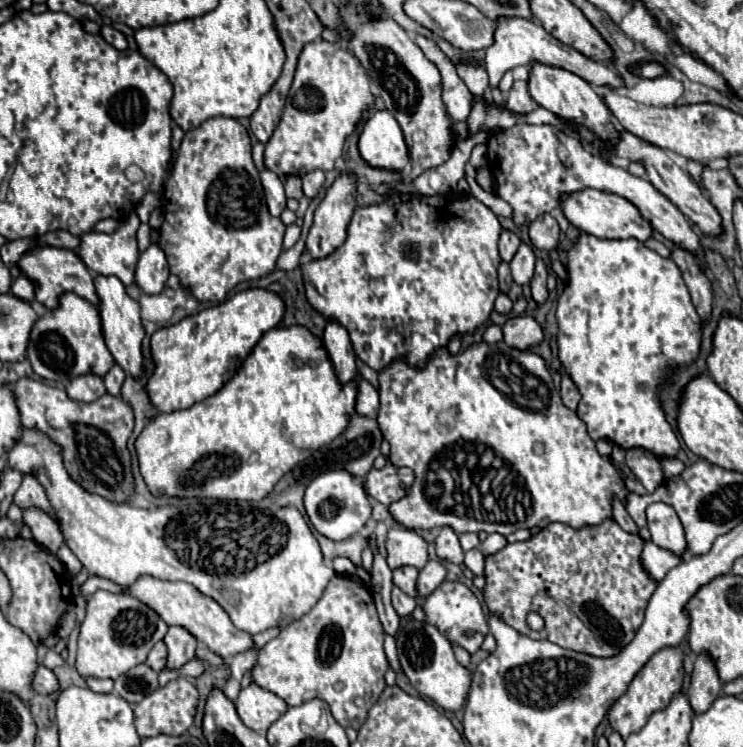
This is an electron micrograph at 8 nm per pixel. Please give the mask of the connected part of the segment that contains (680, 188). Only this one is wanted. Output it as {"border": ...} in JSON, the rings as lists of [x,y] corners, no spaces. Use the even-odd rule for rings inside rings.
{"border":[[[621,133],[619,135],[619,145],[617,145],[617,151],[615,151],[617,157],[629,157],[633,161],[641,161],[647,171],[649,171],[649,181],[651,185],[661,191],[673,205],[677,205],[677,209],[689,217],[699,229],[703,235],[707,237],[719,237],[723,235],[723,225],[721,225],[721,215],[717,213],[717,209],[711,205],[711,201],[705,197],[705,193],[699,189],[697,183],[693,183],[693,179],[683,171],[679,169],[665,153],[663,149],[657,149],[655,145],[649,145],[645,141],[641,141],[639,137],[633,137],[631,133]]]}

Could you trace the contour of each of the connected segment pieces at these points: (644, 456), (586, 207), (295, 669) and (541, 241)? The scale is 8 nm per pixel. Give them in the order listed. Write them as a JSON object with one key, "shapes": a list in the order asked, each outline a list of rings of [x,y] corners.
{"shapes":[[[[629,449],[627,451],[627,465],[649,493],[653,493],[661,485],[661,481],[663,481],[661,463],[651,453],[647,453],[643,449]]],[[[583,189],[581,193],[573,193],[563,199],[563,213],[579,231],[591,233],[601,239],[627,239],[635,237],[639,241],[647,241],[653,237],[651,223],[639,213],[639,209],[621,195],[611,195],[595,189]]],[[[335,575],[329,581],[317,605],[301,621],[295,621],[293,625],[281,629],[281,633],[259,651],[257,665],[253,667],[253,679],[259,687],[275,693],[287,705],[301,705],[315,697],[323,699],[341,727],[359,729],[365,723],[369,707],[379,699],[379,695],[387,687],[383,677],[389,669],[389,663],[383,651],[383,639],[385,631],[379,621],[369,587],[359,585],[355,577]]],[[[545,213],[529,225],[529,237],[535,247],[551,251],[557,247],[559,241],[559,225],[549,213]]]]}

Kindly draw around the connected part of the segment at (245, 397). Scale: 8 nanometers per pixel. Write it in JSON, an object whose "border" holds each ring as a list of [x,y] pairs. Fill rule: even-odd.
{"border":[[[245,289],[239,291],[237,295],[233,295],[231,299],[209,307],[201,313],[183,317],[177,325],[169,325],[169,327],[161,327],[159,331],[153,333],[151,337],[151,353],[153,353],[153,361],[155,361],[155,371],[153,377],[147,385],[149,397],[153,401],[155,407],[159,407],[161,415],[157,415],[145,429],[143,433],[137,437],[137,455],[139,455],[139,469],[141,475],[147,481],[147,487],[153,495],[165,493],[165,495],[175,495],[175,497],[211,497],[211,499],[241,499],[241,501],[261,501],[265,495],[269,495],[273,491],[273,487],[277,485],[277,481],[291,471],[297,463],[305,461],[309,455],[313,455],[313,451],[329,445],[337,435],[341,435],[347,425],[349,419],[355,415],[355,403],[357,403],[357,381],[351,379],[347,383],[341,383],[335,371],[333,361],[329,359],[327,349],[323,347],[323,341],[319,337],[315,337],[313,333],[309,333],[309,329],[305,329],[303,325],[291,325],[291,327],[277,327],[279,321],[285,315],[285,301],[269,291],[269,289]],[[251,455],[257,455],[257,459],[251,463]]]}

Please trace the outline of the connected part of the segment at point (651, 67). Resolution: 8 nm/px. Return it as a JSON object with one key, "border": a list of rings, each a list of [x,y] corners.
{"border":[[[645,63],[645,65],[637,65],[637,67],[631,67],[633,73],[645,77],[645,79],[655,79],[655,77],[661,77],[665,75],[665,69],[659,65],[659,63]]]}

